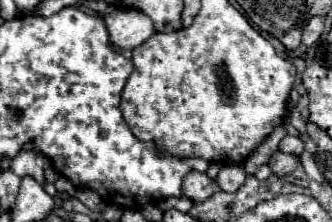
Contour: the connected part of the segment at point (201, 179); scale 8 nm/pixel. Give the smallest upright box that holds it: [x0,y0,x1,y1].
[182,171,214,203]

